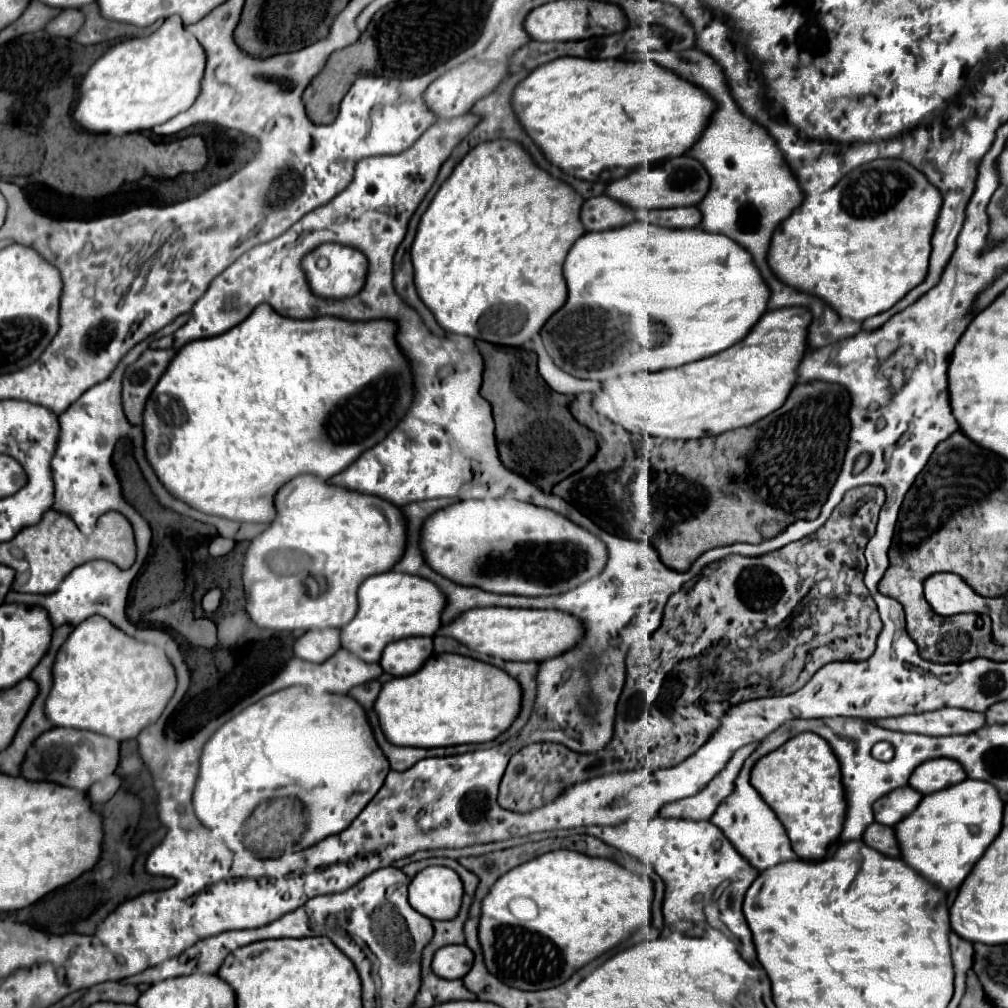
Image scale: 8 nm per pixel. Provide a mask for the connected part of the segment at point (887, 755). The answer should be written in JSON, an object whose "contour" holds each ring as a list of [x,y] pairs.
{"contour":[[[877,743],[877,745],[873,745],[873,757],[879,761],[891,761],[893,759],[893,747],[889,743]]]}

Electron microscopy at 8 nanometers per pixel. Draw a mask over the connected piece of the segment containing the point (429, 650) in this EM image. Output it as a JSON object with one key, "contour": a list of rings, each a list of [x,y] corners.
{"contour":[[[407,637],[385,647],[381,667],[393,677],[403,677],[419,671],[433,655],[433,637]]]}

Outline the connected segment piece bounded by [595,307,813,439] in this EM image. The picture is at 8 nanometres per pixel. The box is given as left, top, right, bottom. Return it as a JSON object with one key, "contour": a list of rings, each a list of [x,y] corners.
{"contour":[[[783,307],[767,311],[743,341],[717,355],[667,371],[643,371],[605,381],[603,389],[595,393],[595,409],[631,433],[667,439],[699,439],[753,425],[777,411],[795,387],[799,363],[807,353],[807,331],[811,319],[813,315],[807,307]]]}

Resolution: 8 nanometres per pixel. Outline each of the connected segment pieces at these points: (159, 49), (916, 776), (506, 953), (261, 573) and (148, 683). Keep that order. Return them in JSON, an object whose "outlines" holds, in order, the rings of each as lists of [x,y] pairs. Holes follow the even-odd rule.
{"outlines":[[[[173,15],[153,35],[117,43],[95,61],[79,85],[75,121],[93,133],[123,135],[153,129],[195,103],[201,93],[205,65],[203,45],[185,31],[181,17]]],[[[931,759],[925,761],[923,765],[919,765],[909,779],[909,785],[913,789],[917,789],[919,793],[927,795],[927,793],[935,793],[939,789],[957,785],[959,781],[967,779],[963,767],[959,761],[955,759]]],[[[569,849],[549,851],[537,859],[531,859],[511,869],[511,873],[505,873],[495,883],[495,889],[491,889],[491,893],[483,899],[479,941],[483,947],[485,965],[489,973],[495,973],[495,977],[515,989],[537,991],[557,987],[565,983],[577,969],[625,941],[635,929],[643,927],[651,917],[651,901],[653,883],[647,875],[629,871],[617,865],[615,861],[603,857],[589,857]],[[513,897],[533,899],[539,907],[539,915],[533,921],[515,919],[507,907]]],[[[299,475],[281,487],[277,511],[271,527],[251,541],[243,565],[247,613],[255,625],[265,629],[295,631],[347,625],[355,617],[355,609],[359,609],[357,589],[361,581],[391,571],[405,553],[407,519],[401,507],[391,507],[389,501],[375,495],[331,485],[315,475]]],[[[93,615],[75,627],[75,631],[57,653],[53,665],[53,689],[45,701],[45,713],[57,727],[91,729],[93,733],[103,733],[107,737],[127,741],[135,739],[145,727],[153,725],[161,717],[163,709],[175,693],[175,687],[177,675],[163,649],[145,641],[137,641],[135,637],[111,625],[111,621],[107,621],[105,617]]]]}

